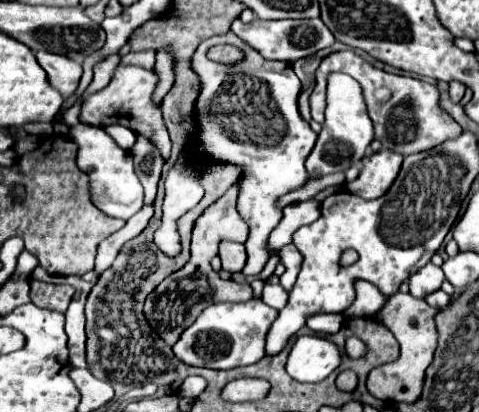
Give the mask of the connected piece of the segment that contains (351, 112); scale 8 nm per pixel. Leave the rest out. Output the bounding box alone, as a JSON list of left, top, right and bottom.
[307,74,373,177]

